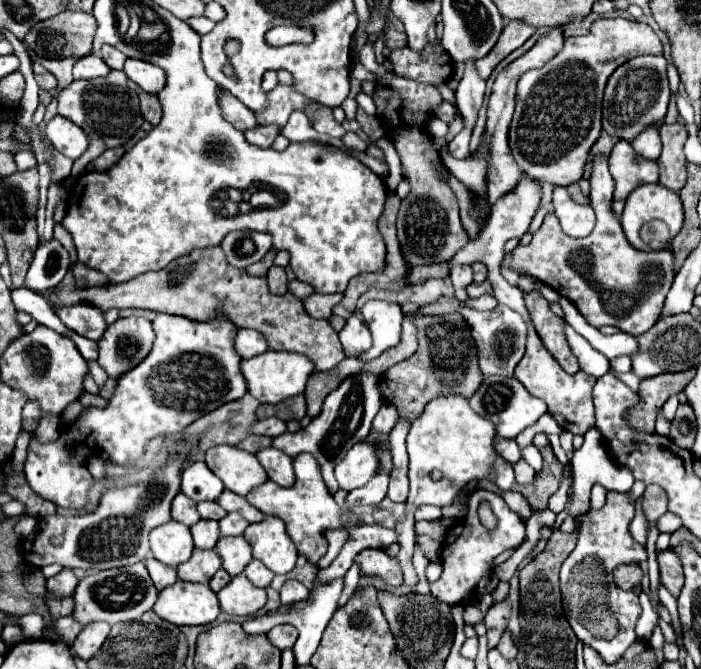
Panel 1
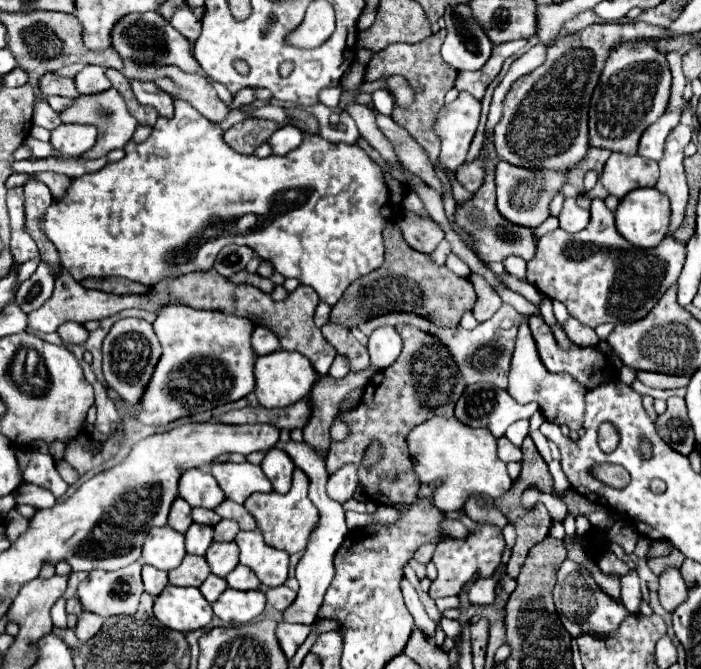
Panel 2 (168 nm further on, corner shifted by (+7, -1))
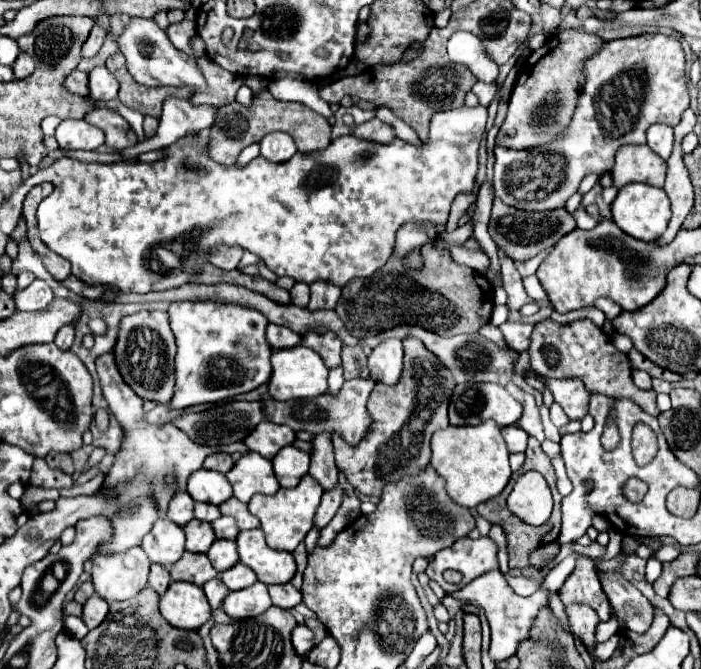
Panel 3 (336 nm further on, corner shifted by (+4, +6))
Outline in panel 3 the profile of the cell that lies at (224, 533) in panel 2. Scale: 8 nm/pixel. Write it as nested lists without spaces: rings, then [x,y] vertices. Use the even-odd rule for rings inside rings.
[[[219,517],[211,527],[213,527],[217,539],[235,539],[239,533],[233,517]]]

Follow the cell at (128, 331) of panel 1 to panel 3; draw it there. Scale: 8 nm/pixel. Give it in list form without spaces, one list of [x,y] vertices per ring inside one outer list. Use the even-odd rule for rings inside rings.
[[[139,311],[127,315],[119,323],[119,337],[115,343],[115,359],[119,371],[131,389],[149,401],[169,403],[175,387],[175,337],[169,327],[169,315],[163,311]]]

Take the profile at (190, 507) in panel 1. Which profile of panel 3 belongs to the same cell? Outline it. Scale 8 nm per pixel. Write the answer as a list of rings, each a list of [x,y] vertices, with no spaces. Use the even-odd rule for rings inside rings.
[[[177,493],[171,503],[169,503],[169,511],[167,511],[167,519],[171,519],[177,525],[187,525],[193,519],[193,499],[189,493]]]

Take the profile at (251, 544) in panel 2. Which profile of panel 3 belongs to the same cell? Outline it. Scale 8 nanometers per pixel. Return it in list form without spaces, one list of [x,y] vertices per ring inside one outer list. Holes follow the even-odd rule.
[[[261,529],[241,531],[235,539],[239,549],[239,561],[253,569],[257,581],[265,585],[289,583],[295,577],[297,565],[291,553],[269,549]]]

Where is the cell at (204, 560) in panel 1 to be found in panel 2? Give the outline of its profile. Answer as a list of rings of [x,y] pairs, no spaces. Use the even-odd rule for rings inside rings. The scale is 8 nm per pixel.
[[[186,554],[182,564],[168,572],[168,578],[170,584],[174,586],[200,586],[208,574],[210,574],[210,566],[204,556]]]

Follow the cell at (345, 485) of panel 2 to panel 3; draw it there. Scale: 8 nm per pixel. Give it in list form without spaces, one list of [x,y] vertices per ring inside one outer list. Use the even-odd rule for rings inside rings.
[[[335,489],[335,493],[323,493],[321,505],[319,505],[315,519],[313,519],[313,527],[323,529],[333,519],[333,515],[337,513],[341,499],[343,499],[343,489]]]

